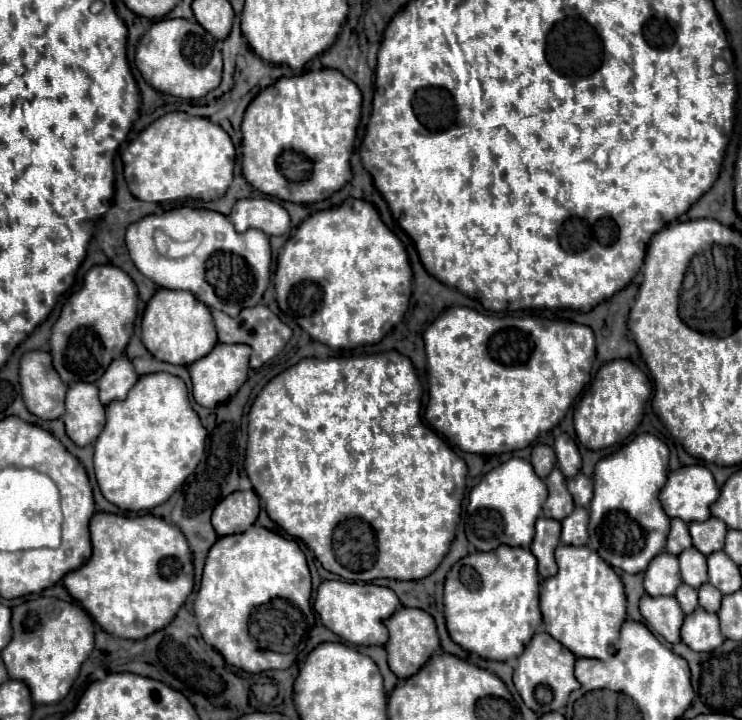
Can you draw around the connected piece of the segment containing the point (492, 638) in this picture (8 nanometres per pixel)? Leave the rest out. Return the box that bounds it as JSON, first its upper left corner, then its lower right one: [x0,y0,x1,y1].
[444,545,542,661]

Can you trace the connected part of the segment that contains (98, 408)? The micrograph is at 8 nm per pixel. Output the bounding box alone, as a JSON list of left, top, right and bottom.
[62,381,106,447]

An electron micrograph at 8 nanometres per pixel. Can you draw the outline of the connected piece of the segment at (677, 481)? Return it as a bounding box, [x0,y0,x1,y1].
[660,465,720,521]

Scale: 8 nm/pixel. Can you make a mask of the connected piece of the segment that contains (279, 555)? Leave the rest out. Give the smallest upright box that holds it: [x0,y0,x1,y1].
[194,523,314,673]

